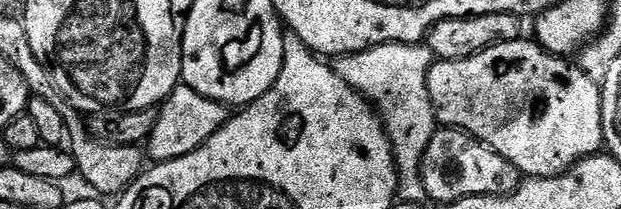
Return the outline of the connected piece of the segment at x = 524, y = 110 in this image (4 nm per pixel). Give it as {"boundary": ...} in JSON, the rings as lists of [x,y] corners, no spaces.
{"boundary":[[[525,39],[496,44],[467,59],[434,61],[427,74],[428,96],[440,125],[467,132],[503,154],[526,177],[557,176],[604,145],[601,90],[580,67],[572,68],[568,59],[552,56],[535,40]]]}

